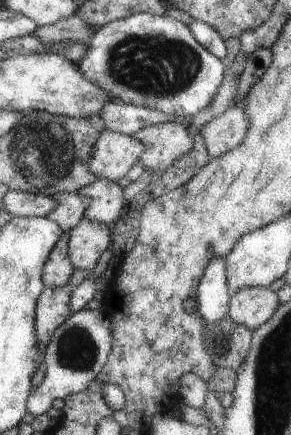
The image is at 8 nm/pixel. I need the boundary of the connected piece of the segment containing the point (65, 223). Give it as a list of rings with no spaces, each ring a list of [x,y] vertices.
[[[58,192],[52,198],[56,200],[56,208],[47,215],[47,218],[68,232],[83,220],[84,210],[90,206],[90,198],[78,193]]]

